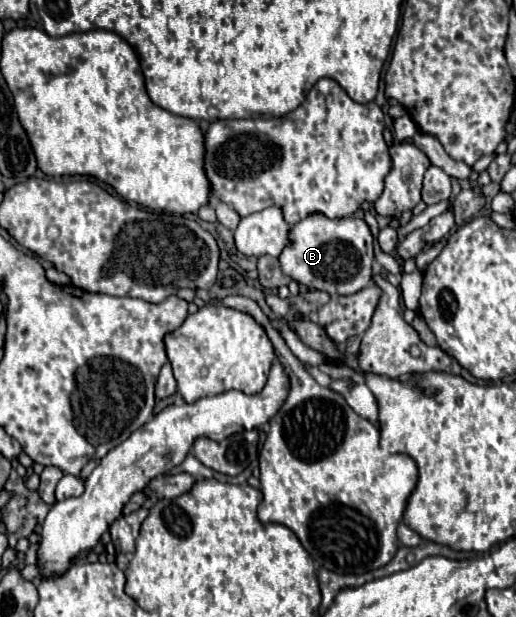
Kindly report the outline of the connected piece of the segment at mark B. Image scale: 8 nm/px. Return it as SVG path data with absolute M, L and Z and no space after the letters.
M311 213L311 217L291 227L291 245L283 249L279 261L287 277L309 289L327 291L329 295L353 295L371 279L373 237L363 219L327 219L323 213Z

